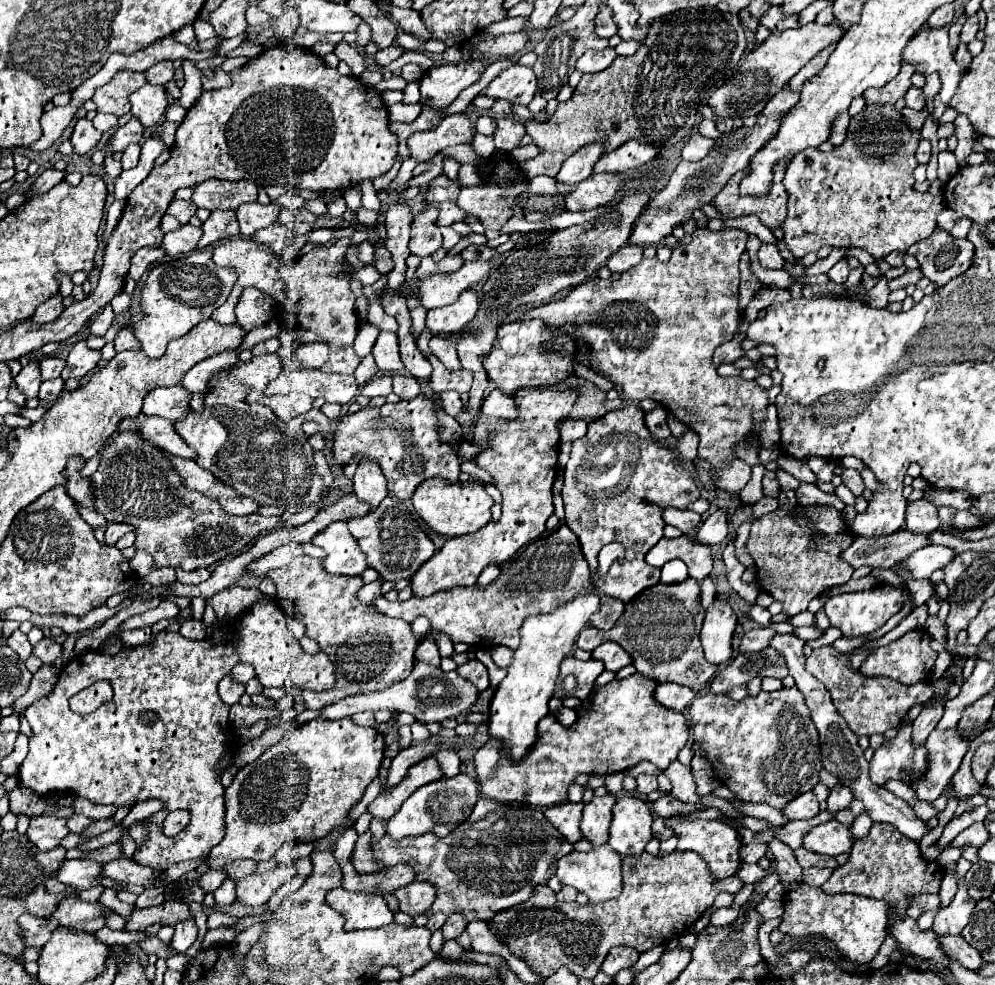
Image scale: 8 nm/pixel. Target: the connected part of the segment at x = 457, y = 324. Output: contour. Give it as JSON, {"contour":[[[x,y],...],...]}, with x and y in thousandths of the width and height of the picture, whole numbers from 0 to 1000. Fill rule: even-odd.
{"contour":[[[472,292],[466,298],[462,298],[462,303],[456,309],[430,315],[428,333],[434,339],[458,337],[458,335],[466,333],[478,321],[480,311],[482,311],[482,298]]]}

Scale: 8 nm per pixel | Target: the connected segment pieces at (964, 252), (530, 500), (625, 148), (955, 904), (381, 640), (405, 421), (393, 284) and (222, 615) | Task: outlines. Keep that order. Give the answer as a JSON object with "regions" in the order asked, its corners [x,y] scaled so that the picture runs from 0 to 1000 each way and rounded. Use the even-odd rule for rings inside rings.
{"regions":[[[[941,231],[935,242],[917,248],[913,258],[925,264],[925,274],[931,282],[949,290],[975,272],[979,250],[973,244],[957,242],[955,236]]],[[[523,396],[515,404],[519,408],[519,426],[496,426],[494,422],[482,422],[476,432],[474,451],[482,455],[476,469],[490,477],[496,493],[505,502],[503,528],[490,530],[476,542],[452,546],[444,558],[440,558],[426,575],[414,585],[414,599],[418,605],[432,605],[446,597],[474,595],[480,583],[488,575],[503,575],[513,569],[525,554],[539,548],[549,538],[549,528],[557,522],[555,489],[561,477],[561,453],[563,453],[563,428],[573,420],[581,406],[581,396]]],[[[631,142],[623,150],[611,154],[609,158],[603,158],[595,177],[605,177],[605,175],[631,177],[637,171],[641,171],[643,166],[655,162],[659,156],[661,156],[661,152],[657,148],[643,146],[641,142]]],[[[969,897],[963,899],[963,906],[959,910],[959,914],[945,922],[943,928],[939,930],[939,940],[937,944],[943,950],[951,950],[951,948],[965,948],[969,944],[969,940],[975,934],[975,926],[981,920],[981,916],[973,910],[972,902]]],[[[308,562],[299,564],[285,577],[269,581],[269,585],[277,593],[279,607],[293,609],[293,621],[308,634],[312,648],[316,648],[322,658],[330,660],[330,666],[336,670],[336,674],[342,674],[342,698],[324,705],[306,703],[304,707],[308,719],[322,721],[324,717],[340,713],[342,709],[380,703],[412,686],[420,648],[408,629],[386,625],[378,621],[378,617],[372,617],[372,613],[364,613],[360,609],[358,601],[366,595],[362,585],[334,585],[324,579],[322,569]],[[354,682],[356,690],[350,690]]],[[[422,400],[416,406],[402,406],[398,410],[386,410],[382,414],[362,414],[356,420],[348,420],[336,439],[336,467],[340,473],[348,473],[354,465],[372,465],[382,471],[388,487],[390,487],[390,499],[392,504],[398,504],[402,508],[414,506],[418,493],[424,487],[430,487],[434,483],[448,485],[452,489],[460,489],[462,481],[462,467],[450,455],[450,451],[442,451],[442,445],[438,443],[438,416],[434,414],[434,404]]],[[[400,203],[396,211],[392,211],[392,217],[388,217],[388,231],[390,231],[390,244],[386,250],[394,258],[396,272],[390,278],[390,288],[388,292],[392,296],[398,296],[402,288],[406,286],[406,276],[408,276],[408,260],[412,258],[410,254],[410,244],[412,244],[412,229],[414,229],[416,217],[414,211]]],[[[233,595],[233,597],[227,597],[225,601],[219,601],[217,605],[211,605],[207,611],[215,617],[221,629],[233,629],[235,625],[247,621],[261,605],[263,601],[259,597]]]]}

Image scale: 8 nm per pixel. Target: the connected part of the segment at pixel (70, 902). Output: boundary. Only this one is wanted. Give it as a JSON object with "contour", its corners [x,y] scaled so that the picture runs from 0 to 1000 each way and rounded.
{"contour":[[[80,908],[64,910],[60,914],[56,926],[50,932],[56,934],[60,940],[78,942],[84,946],[94,946],[94,944],[107,940],[107,928],[105,928],[103,916],[101,914],[96,914],[96,916],[82,914]]]}

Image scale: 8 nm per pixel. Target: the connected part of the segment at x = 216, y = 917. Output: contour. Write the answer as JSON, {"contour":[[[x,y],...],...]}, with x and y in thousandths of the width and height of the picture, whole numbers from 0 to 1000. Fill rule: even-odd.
{"contour":[[[211,928],[209,930],[209,942],[221,942],[221,940],[231,940],[237,938],[237,932],[229,932],[227,928]]]}

